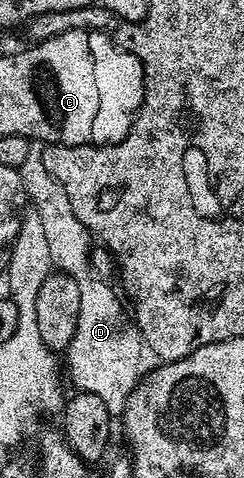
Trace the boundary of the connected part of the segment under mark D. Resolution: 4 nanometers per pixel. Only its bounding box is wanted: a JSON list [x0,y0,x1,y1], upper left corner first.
[19,147,142,415]

